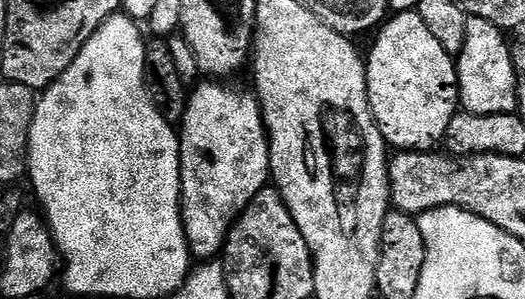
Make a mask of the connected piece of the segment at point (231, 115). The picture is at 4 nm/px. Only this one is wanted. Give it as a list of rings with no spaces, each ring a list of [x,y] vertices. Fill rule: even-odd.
[[[202,82],[189,93],[186,113],[180,125],[180,174],[182,175],[182,225],[191,257],[195,261],[215,259],[221,253],[230,227],[256,198],[260,189],[267,187],[270,175],[270,142],[266,122],[262,119],[262,105],[253,91],[237,92],[225,88],[222,82]]]

